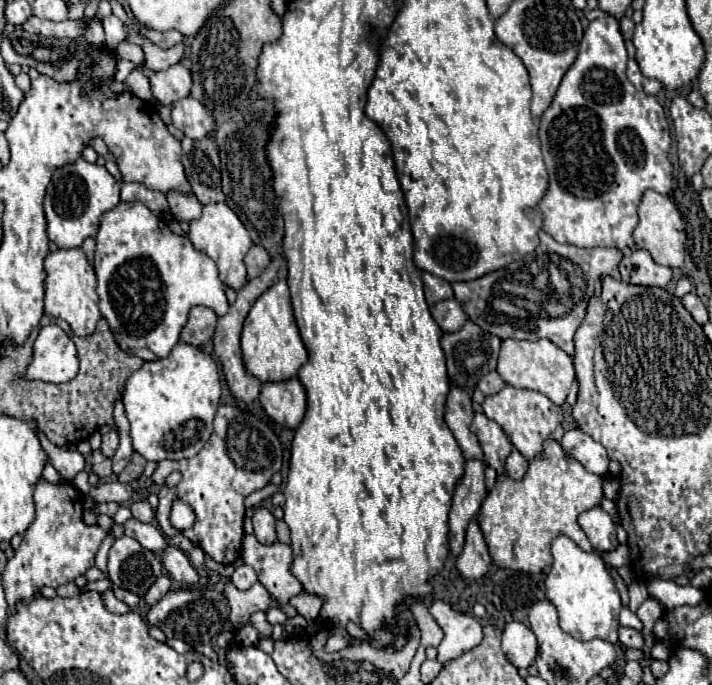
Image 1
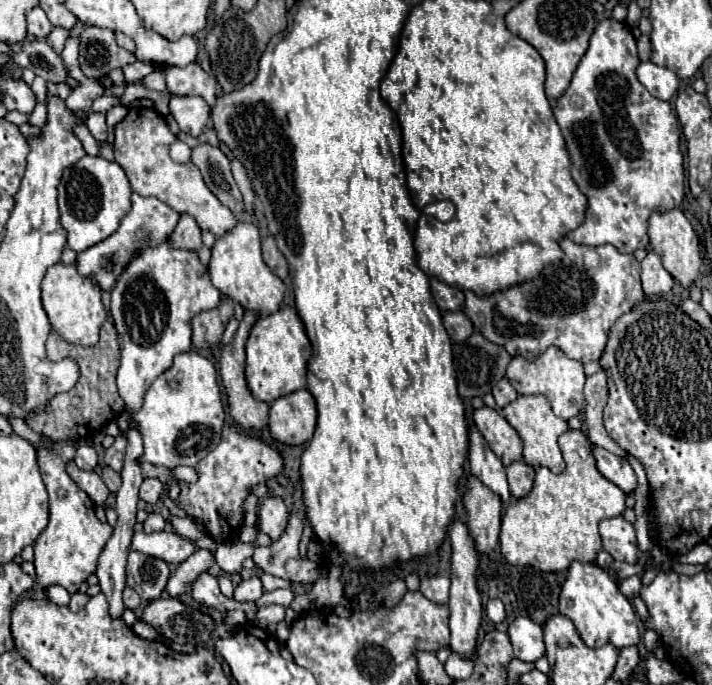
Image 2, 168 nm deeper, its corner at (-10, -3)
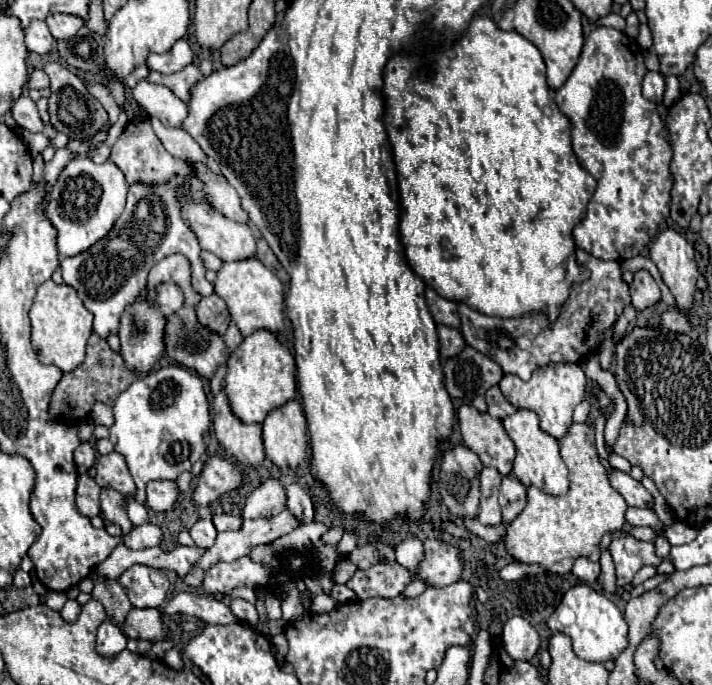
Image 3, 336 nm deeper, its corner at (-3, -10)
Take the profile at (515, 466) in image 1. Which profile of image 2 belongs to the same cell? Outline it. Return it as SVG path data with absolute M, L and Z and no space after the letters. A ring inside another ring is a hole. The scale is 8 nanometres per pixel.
M514 461L514 465L506 467L508 473L508 485L510 485L510 493L520 499L524 497L534 483L534 469L526 463L526 461Z

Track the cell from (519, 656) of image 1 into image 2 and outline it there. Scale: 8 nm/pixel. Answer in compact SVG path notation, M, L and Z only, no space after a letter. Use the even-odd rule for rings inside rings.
M516 617L508 627L514 657L520 661L538 661L544 655L542 627L528 617Z

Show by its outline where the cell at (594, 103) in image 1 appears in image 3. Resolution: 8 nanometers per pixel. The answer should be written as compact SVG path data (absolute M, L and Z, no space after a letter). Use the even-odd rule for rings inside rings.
M597 26L585 40L581 58L567 78L567 82L555 90L555 102L559 110L571 120L573 150L581 164L597 180L593 198L587 204L585 218L575 226L573 238L577 248L589 252L599 260L627 260L643 252L643 248L657 236L661 220L669 214L669 190L671 190L671 148L663 136L663 122L657 114L657 106L643 98L641 82L647 74L643 54L635 40L627 34Z

